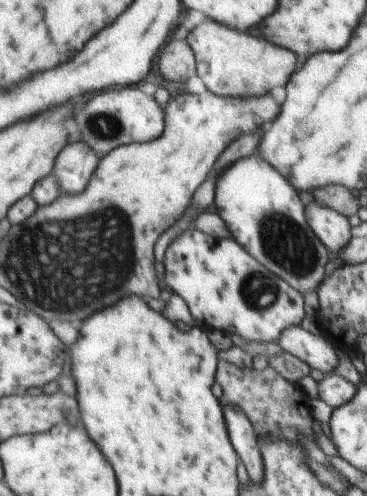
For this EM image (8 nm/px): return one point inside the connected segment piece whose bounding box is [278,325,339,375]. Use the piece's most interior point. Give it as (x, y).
(316, 351)

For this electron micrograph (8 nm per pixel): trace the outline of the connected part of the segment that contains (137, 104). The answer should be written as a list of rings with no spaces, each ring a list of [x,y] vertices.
[[[139,85],[115,87],[101,90],[91,98],[85,110],[77,116],[77,126],[83,134],[83,140],[93,148],[93,152],[97,152],[97,156],[103,158],[120,146],[147,143],[161,138],[166,130],[166,112],[155,100],[155,96],[143,92]]]

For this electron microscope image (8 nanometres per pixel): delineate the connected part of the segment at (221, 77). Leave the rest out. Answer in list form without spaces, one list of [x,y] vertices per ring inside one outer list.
[[[213,20],[197,25],[187,39],[195,52],[198,76],[204,86],[223,97],[265,96],[273,88],[287,86],[289,78],[297,70],[295,52],[281,48],[263,36],[235,30]]]

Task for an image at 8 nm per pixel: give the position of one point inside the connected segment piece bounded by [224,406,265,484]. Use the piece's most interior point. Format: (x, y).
(242, 432)

